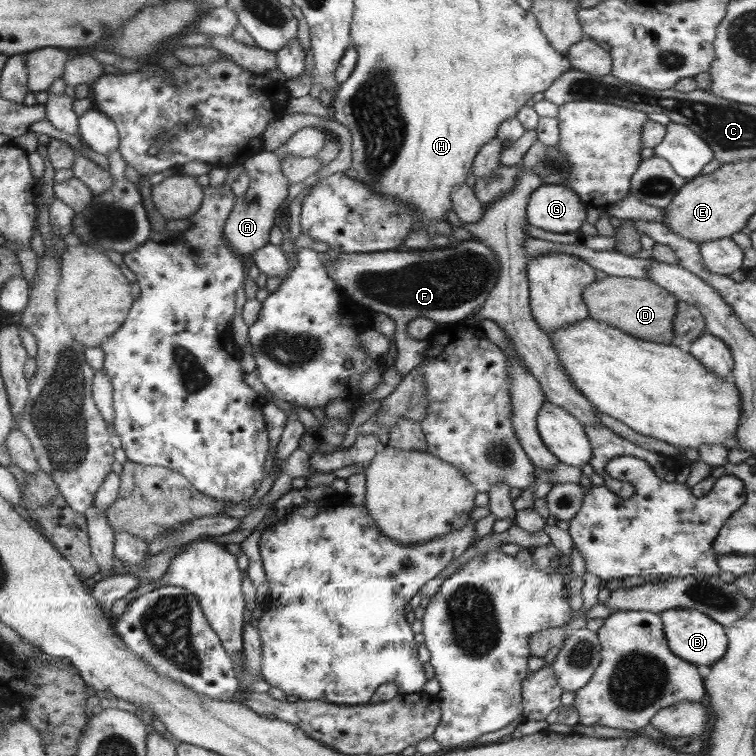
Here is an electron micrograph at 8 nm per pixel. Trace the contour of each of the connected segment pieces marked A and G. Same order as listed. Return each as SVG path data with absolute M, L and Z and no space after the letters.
M261 151L242 163L249 177L249 187L242 197L237 198L233 209L223 225L223 236L227 246L240 258L249 255L261 246L268 244L269 231L276 224L274 218L279 215L277 208L285 202L289 182L282 176L280 160L271 151Z
M547 184L533 190L525 206L526 222L555 234L579 232L586 208L567 186Z

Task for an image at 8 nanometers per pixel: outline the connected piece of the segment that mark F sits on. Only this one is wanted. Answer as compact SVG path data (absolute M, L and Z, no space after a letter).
M470 239L467 241L461 242L454 242L451 245L447 246L447 248L441 248L438 250L437 248L431 248L428 251L419 251L417 252L409 252L409 251L401 251L397 252L363 252L361 254L329 254L329 257L333 260L333 266L328 268L323 263L326 270L327 276L346 294L351 300L354 302L359 308L365 309L372 313L383 313L386 314L389 318L394 320L395 324L395 332L394 332L394 344L396 346L396 359L394 360L395 370L401 374L401 379L405 376L411 369L415 369L416 366L421 362L424 350L426 349L426 342L425 341L415 341L412 340L407 336L405 332L405 325L410 320L414 318L428 318L432 320L435 324L447 324L447 323L455 323L460 322L468 317L470 317L472 311L475 311L478 307L480 308L483 303L485 303L485 298L488 296L491 289L494 287L494 284L497 282L498 279L498 260L494 255L494 252L489 248L486 247L485 244L481 244L477 239Z

